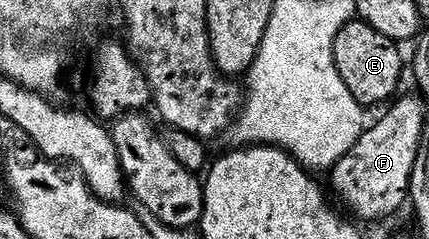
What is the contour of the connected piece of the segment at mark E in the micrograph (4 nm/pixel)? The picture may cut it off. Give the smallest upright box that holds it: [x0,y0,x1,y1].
[334,21,402,109]

